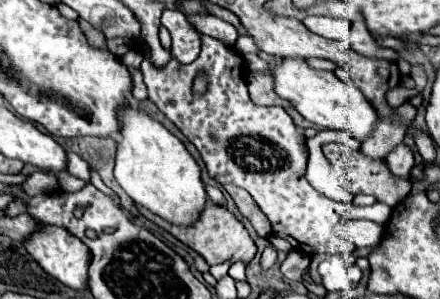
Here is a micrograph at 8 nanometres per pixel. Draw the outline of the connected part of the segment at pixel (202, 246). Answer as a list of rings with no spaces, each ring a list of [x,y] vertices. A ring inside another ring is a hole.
[[[212,200],[206,202],[204,210],[200,212],[200,218],[198,218],[194,224],[190,224],[190,226],[178,226],[178,224],[166,222],[164,218],[158,218],[158,214],[146,210],[144,206],[138,206],[138,210],[140,210],[148,220],[152,220],[152,222],[158,224],[160,228],[164,228],[166,232],[170,232],[172,236],[176,236],[182,244],[186,244],[186,246],[190,246],[192,250],[196,250],[210,266],[222,264],[222,262],[230,262],[230,264],[242,262],[242,264],[248,266],[248,264],[254,260],[256,252],[258,252],[258,248],[256,248],[254,240],[250,238],[248,230],[244,228],[244,224],[242,224],[226,206],[218,206],[218,204],[214,204]]]

